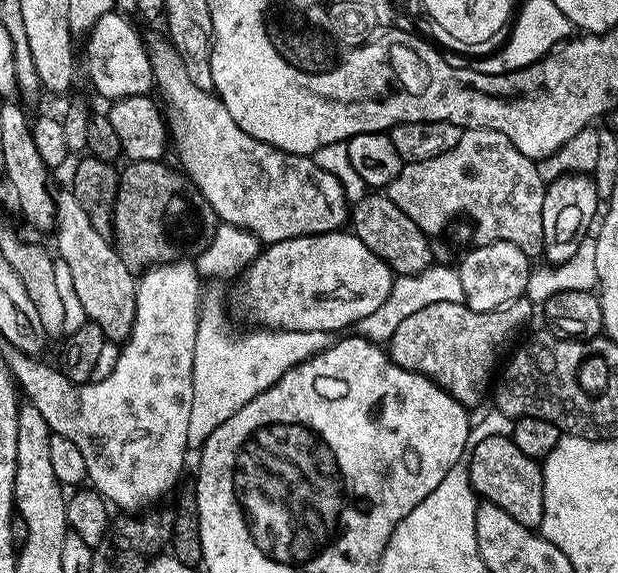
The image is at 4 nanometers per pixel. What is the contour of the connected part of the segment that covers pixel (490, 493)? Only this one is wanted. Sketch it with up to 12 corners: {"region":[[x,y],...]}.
{"region":[[510,439],[469,453],[471,485],[517,523],[543,521],[543,467]]}

